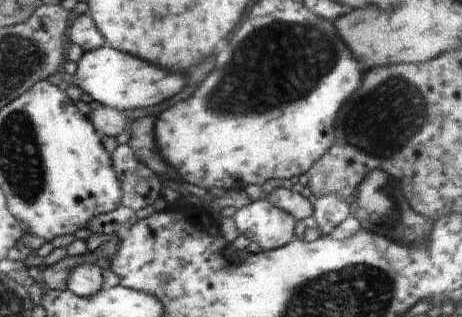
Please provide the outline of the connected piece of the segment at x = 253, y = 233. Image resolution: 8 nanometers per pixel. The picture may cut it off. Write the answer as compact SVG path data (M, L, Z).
M267 199L256 200L236 210L232 218L240 233L240 242L254 249L272 251L295 237L295 219Z

